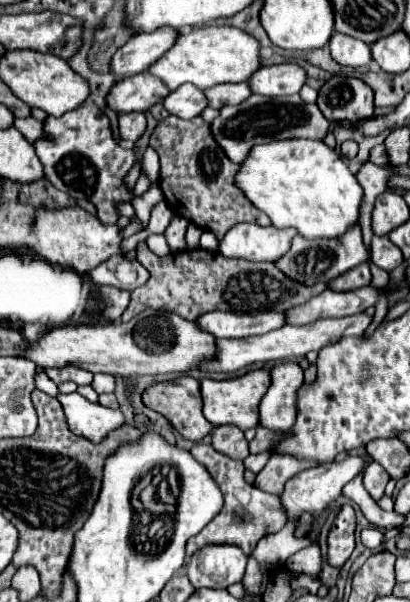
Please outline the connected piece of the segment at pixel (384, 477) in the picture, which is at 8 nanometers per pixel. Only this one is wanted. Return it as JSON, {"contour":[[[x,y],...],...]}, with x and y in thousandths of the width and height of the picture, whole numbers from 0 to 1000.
{"contour":[[[915,766],[885,786],[885,806],[915,832],[924,832],[934,826],[934,816],[939,816],[939,806],[949,796],[954,796],[949,786]]]}

